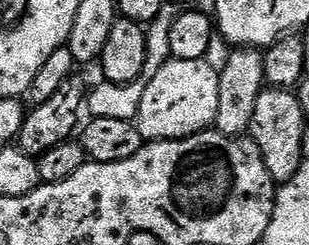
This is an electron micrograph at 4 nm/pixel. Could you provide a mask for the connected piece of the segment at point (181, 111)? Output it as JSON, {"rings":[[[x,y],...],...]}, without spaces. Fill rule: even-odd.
{"rings":[[[170,59],[148,81],[146,92],[142,95],[142,107],[138,107],[135,125],[138,135],[145,143],[150,141],[177,141],[193,137],[199,133],[209,132],[215,126],[218,115],[218,87],[220,86],[220,69],[211,65],[208,59]]]}

